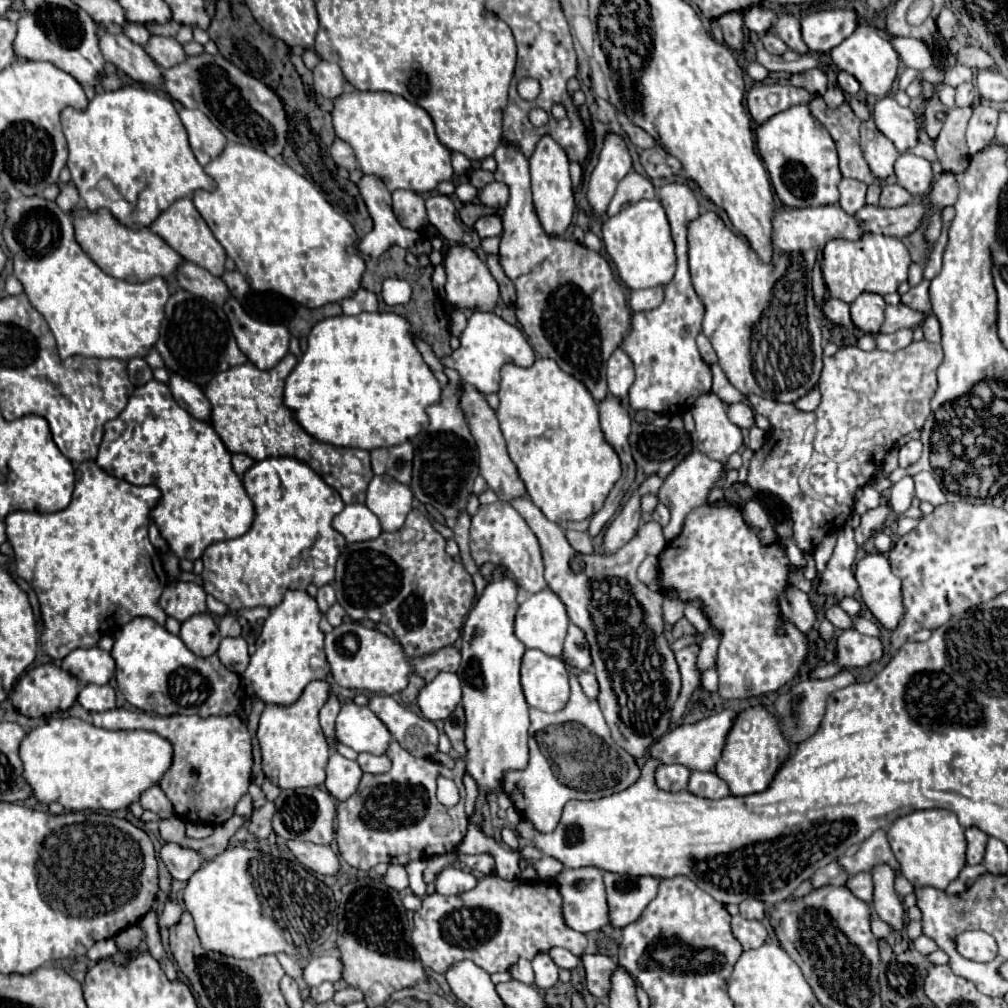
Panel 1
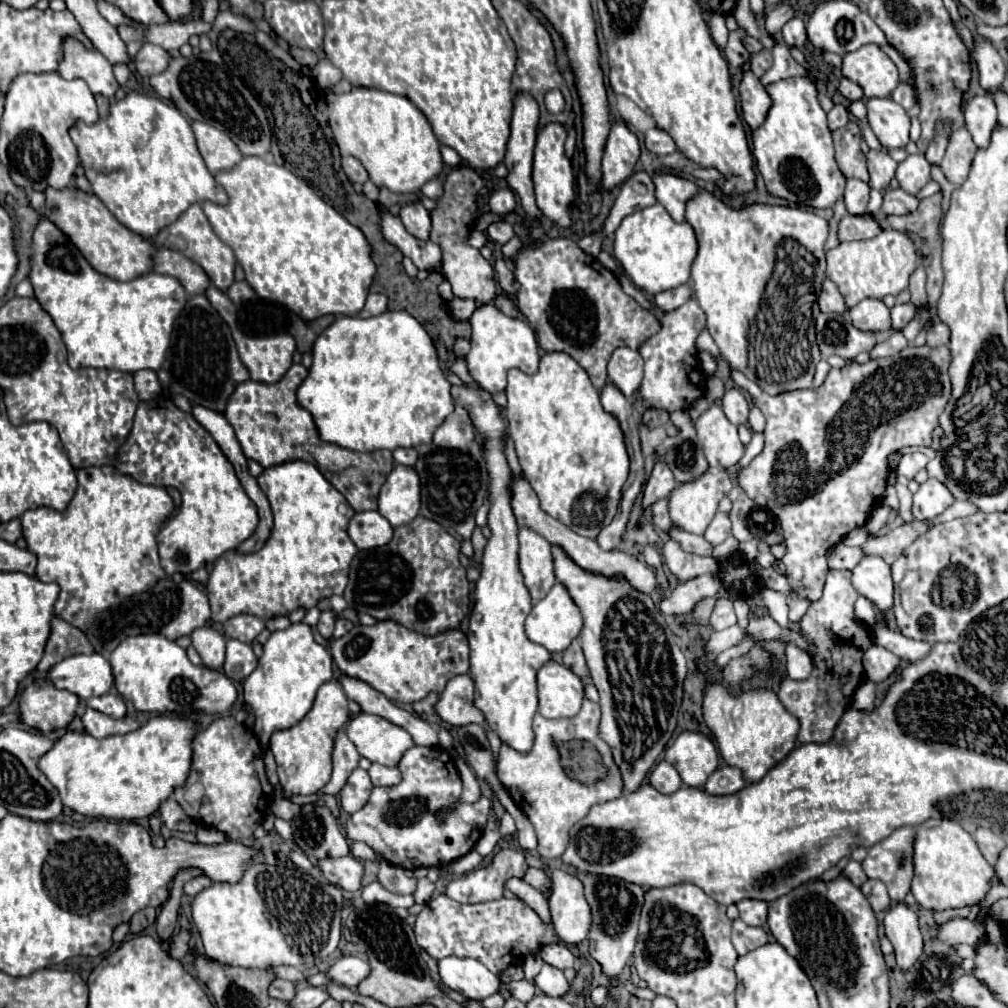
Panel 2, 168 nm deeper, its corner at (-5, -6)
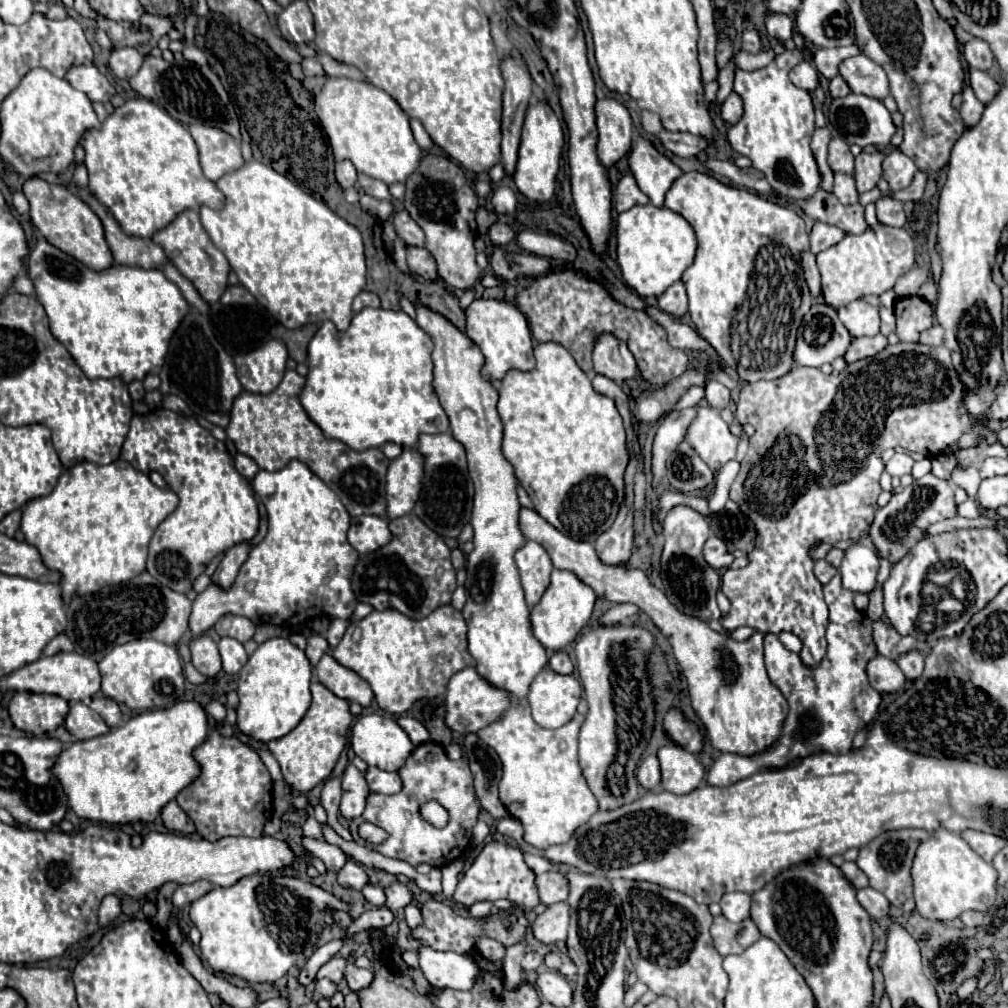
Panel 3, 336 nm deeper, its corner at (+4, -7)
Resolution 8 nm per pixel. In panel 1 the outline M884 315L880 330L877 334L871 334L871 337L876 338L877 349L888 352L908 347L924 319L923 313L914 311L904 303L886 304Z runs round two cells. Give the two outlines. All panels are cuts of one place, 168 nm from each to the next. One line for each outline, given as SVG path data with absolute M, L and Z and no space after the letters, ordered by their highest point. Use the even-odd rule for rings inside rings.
M899 303L899 305L886 304L884 315L885 319L880 330L877 334L871 334L871 337L877 338L879 334L894 333L898 329L904 328L917 330L924 319L923 313L914 311L913 308L905 306L904 303Z
M898 329L894 333L879 334L876 338L877 349L880 351L895 352L908 347L914 340L915 329Z

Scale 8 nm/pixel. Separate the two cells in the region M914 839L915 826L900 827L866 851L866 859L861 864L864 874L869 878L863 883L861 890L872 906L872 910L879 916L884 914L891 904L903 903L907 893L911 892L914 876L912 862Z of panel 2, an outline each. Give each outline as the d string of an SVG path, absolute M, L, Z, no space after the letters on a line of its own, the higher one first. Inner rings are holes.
M905 826L895 829L888 837L881 839L866 851L866 859L862 870L867 877L880 880L886 885L888 894L893 904L903 903L907 893L911 892L911 882L914 876L912 862L913 842L915 839L915 826Z
M868 878L868 880L861 886L861 890L862 894L868 899L868 903L872 906L872 910L879 916L884 914L888 907L893 904L886 885L880 880Z

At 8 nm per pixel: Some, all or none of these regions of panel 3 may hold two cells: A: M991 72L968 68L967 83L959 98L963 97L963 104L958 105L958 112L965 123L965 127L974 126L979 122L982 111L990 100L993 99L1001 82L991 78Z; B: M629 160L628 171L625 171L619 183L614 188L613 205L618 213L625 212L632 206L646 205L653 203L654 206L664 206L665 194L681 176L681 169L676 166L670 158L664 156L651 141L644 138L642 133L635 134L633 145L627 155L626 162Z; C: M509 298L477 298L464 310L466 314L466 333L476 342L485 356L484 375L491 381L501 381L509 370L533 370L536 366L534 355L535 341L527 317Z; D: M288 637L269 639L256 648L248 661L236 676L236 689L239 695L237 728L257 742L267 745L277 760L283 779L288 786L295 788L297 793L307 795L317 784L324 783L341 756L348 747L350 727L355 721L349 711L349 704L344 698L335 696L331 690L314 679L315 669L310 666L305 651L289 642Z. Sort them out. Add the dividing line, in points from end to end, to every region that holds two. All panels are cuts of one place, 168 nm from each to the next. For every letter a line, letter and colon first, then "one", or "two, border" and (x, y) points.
A: two, border (966, 83), (974, 94), (984, 105)
B: two, border (627, 171), (632, 174), (638, 187), (651, 202)
C: one
D: two, border (313, 678), (309, 684), (311, 701), (302, 718), (287, 733), (265, 744)

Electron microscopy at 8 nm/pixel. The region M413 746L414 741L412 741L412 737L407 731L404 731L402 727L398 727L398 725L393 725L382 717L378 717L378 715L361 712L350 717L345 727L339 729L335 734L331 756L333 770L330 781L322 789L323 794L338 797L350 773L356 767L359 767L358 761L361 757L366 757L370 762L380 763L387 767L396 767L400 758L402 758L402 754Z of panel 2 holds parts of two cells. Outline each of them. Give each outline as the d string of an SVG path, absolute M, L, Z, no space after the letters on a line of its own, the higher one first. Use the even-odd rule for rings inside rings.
M358 713L344 728L361 757L387 767L398 766L402 754L414 746L407 731L378 715Z
M344 727L335 734L331 759L333 763L331 779L322 792L338 797L350 773L359 767L358 761L361 759L354 743L348 739Z

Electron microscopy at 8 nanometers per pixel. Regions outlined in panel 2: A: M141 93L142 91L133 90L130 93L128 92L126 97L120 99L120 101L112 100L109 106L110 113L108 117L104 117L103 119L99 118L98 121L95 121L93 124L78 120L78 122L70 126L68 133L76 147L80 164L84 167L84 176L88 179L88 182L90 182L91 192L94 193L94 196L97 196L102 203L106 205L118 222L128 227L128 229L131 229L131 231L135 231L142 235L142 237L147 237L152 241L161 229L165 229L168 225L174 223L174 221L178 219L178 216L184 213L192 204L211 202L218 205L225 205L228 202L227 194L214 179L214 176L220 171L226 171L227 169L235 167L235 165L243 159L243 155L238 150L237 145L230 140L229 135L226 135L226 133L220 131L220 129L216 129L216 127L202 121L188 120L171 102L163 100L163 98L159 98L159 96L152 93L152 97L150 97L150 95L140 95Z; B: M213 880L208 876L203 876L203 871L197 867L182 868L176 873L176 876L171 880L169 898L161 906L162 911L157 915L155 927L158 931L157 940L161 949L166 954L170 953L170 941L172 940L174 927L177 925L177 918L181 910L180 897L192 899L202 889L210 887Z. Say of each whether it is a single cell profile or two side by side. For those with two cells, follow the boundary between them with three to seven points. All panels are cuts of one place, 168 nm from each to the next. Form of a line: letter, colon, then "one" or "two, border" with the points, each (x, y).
A: two, border (191, 120), (190, 125), (199, 155), (205, 167), (213, 176)
B: two, border (202, 876), (192, 877), (182, 887), (184, 896)

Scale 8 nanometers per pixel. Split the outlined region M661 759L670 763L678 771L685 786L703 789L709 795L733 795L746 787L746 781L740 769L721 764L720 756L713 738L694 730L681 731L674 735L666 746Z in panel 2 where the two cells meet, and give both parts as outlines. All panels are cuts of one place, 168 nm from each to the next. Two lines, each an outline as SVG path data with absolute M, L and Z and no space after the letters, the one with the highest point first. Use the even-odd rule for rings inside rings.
M694 730L674 735L661 759L678 771L685 786L703 789L708 777L719 768L721 761L713 738Z
M720 764L703 785L703 790L709 795L733 795L746 787L746 781L740 769Z

